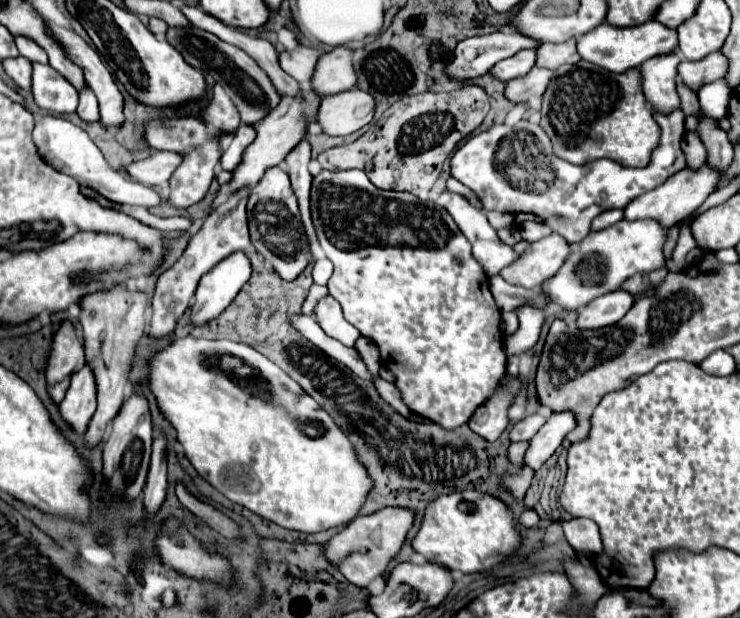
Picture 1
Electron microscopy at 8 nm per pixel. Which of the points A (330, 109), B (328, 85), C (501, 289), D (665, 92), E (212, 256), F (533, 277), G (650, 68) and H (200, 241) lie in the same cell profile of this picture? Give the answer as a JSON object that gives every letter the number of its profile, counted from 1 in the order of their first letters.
{"A":1,"B":2,"C":3,"D":4,"E":5,"F":6,"G":4,"H":5}

